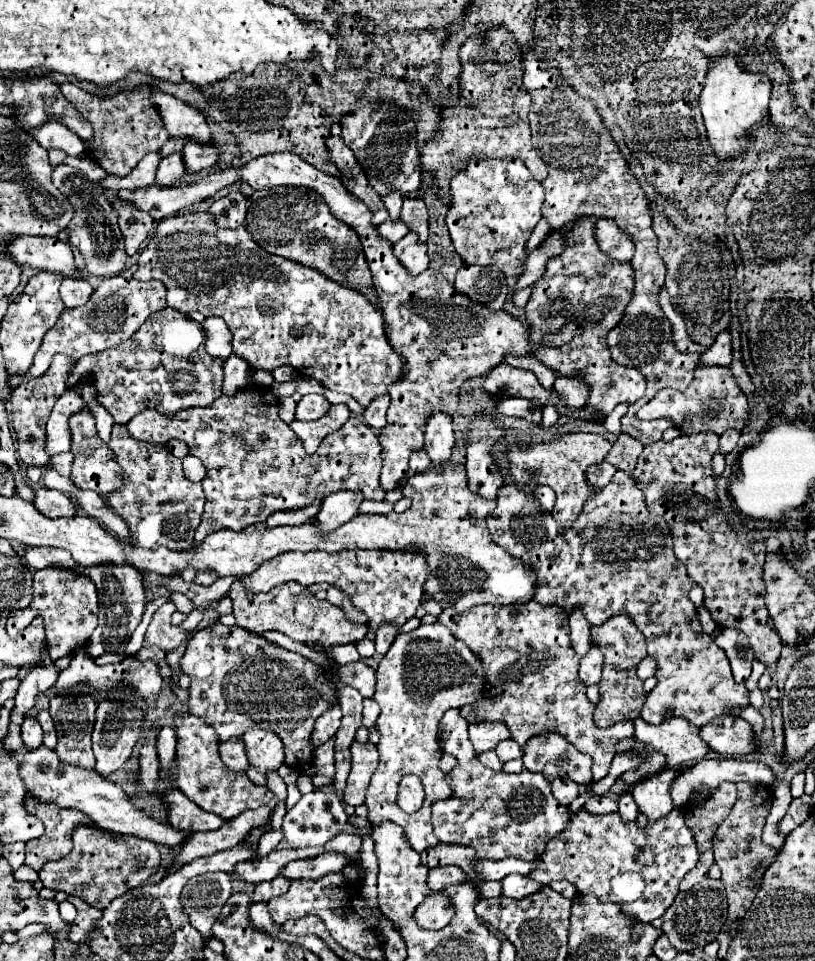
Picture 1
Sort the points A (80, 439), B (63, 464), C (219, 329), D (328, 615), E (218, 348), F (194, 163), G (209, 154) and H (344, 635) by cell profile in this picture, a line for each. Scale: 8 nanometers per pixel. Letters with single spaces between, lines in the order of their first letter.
A
B
C E
D H
F G

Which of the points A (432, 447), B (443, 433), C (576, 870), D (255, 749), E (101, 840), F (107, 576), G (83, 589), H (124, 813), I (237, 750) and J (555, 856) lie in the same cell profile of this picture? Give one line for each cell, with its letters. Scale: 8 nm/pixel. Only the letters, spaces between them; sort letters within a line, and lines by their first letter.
A B
C J
D
E
F
G
H
I

